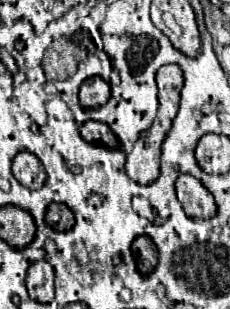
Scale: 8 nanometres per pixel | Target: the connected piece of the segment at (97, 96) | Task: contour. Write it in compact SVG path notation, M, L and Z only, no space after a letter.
M94 77L82 83L80 87L80 105L86 109L94 109L104 105L110 99L110 83L102 77Z

